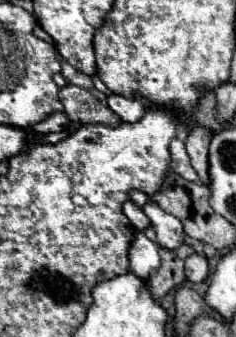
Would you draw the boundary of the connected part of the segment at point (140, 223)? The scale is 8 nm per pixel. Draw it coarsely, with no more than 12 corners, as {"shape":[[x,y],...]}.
{"shape":[[124,203],[124,215],[138,231],[150,227],[142,207]]}

